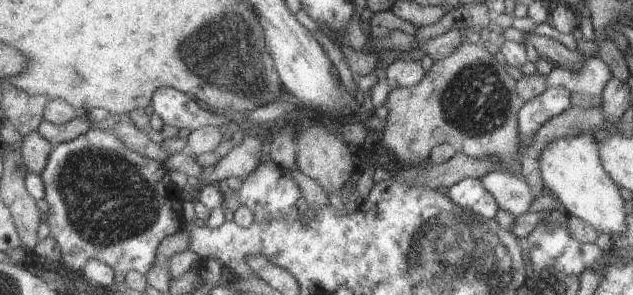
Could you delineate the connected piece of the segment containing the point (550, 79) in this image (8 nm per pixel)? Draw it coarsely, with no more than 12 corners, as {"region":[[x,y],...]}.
{"region":[[598,55],[579,70],[547,65],[547,87],[601,95],[612,74]]}

